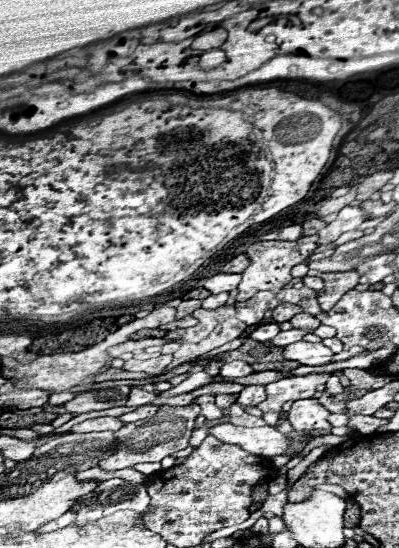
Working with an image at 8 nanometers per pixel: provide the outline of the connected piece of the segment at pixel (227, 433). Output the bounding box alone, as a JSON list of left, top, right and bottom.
[209,422,289,458]

